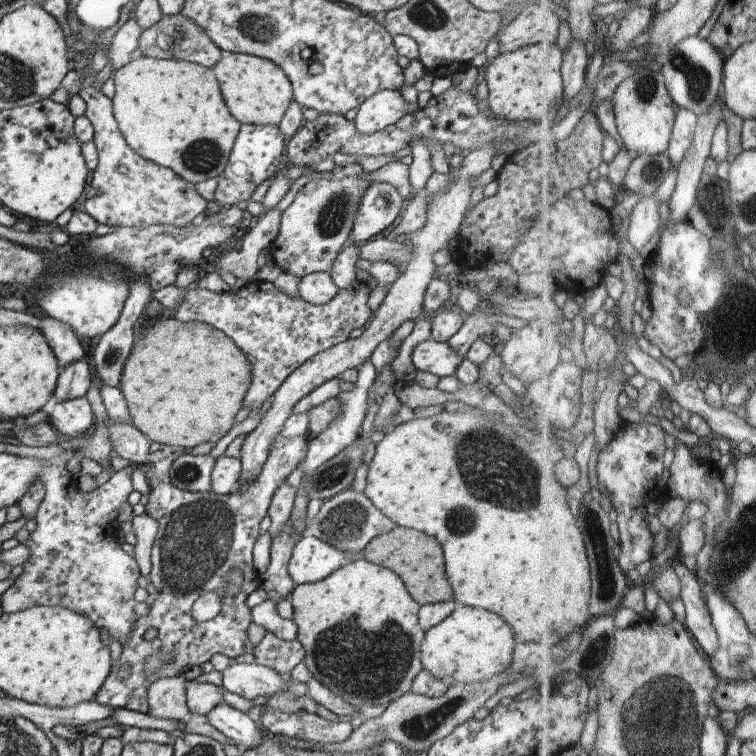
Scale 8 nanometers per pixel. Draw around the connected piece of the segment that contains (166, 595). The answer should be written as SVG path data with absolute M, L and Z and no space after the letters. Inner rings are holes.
M308 432L302 433L296 438L286 438L282 436L282 433L278 433L278 436L274 438L272 442L272 448L258 478L254 482L246 482L239 486L236 491L230 492L226 495L218 495L212 490L210 492L192 492L187 490L180 490L176 488L169 478L170 467L175 458L178 458L181 454L196 450L192 448L171 447L162 443L151 443L148 450L148 458L144 464L131 464L140 468L145 474L148 486L150 487L150 493L145 498L145 513L149 514L158 522L159 528L156 533L156 540L154 546L150 551L151 556L151 574L150 580L158 591L158 596L155 600L149 601L150 614L148 616L138 617L136 624L134 624L134 630L130 632L130 640L124 644L122 648L122 654L120 658L115 661L114 666L111 667L108 678L102 684L102 688L96 694L96 702L104 706L109 706L113 709L124 709L126 706L126 698L130 696L130 692L126 690L126 680L130 680L132 676L132 668L142 668L142 674L146 672L146 660L149 656L154 656L158 653L164 653L170 655L173 653L172 666L167 668L160 668L156 672L147 674L146 677L146 689L149 690L149 686L159 679L161 676L176 676L181 669L186 666L200 666L204 664L213 654L217 656L223 655L225 659L236 658L238 656L253 652L255 645L252 644L250 638L248 638L247 628L250 626L251 609L246 604L246 599L250 594L261 586L262 577L255 570L253 566L253 546L258 540L260 532L260 522L267 515L267 510L271 504L272 496L274 492L278 490L278 486L285 482L289 474L294 472L294 469L302 458L307 456L306 450L311 441L310 434ZM234 569L238 570L242 574L244 582L240 586L240 592L236 596L228 596L222 604L222 610L220 614L208 620L206 622L198 622L192 616L192 607L194 602L198 600L198 597L210 590L216 590L217 592L229 595L230 592L226 592L226 576L230 574ZM155 629L157 635L152 640L146 640L144 635L147 631ZM122 665L130 666L130 672L126 677L126 680L119 678L118 666Z

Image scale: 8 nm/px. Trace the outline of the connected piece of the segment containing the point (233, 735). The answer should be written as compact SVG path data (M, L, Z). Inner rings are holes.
M224 701L206 714L206 720L241 750L256 748L263 740L258 722Z

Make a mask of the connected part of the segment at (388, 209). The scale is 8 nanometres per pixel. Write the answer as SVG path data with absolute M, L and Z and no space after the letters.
M371 182L366 192L360 196L350 242L357 245L372 236L384 232L398 216L404 206L404 198L390 183Z

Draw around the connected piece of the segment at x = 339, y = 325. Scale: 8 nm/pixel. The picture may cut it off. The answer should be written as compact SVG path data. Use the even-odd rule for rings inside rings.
M368 274L369 281L366 282L355 282L353 284L350 284L350 288L338 288L338 292L336 292L336 296L328 302L328 304L320 304L320 306L316 306L314 304L308 304L306 303L306 300L302 300L300 296L298 298L290 298L290 296L286 296L284 292L280 292L276 286L274 286L274 283L270 282L264 282L264 281L258 281L254 280L238 290L230 290L228 292L222 292L222 293L216 293L214 291L210 291L207 289L198 288L195 285L191 286L187 289L186 296L184 296L184 302L178 306L176 313L174 316L180 320L180 322L202 322L206 324L210 324L210 326L213 326L214 328L217 328L219 331L224 332L228 338L231 338L240 350L244 352L244 356L248 358L248 362L250 362L250 368L252 368L250 372L250 386L248 386L248 392L246 392L246 396L244 396L243 400L243 406L244 407L250 407L251 410L260 410L262 408L262 405L269 399L272 398L272 396L275 395L275 392L280 388L280 385L288 376L290 376L291 372L294 372L296 368L299 366L302 366L304 362L306 362L309 358L312 358L312 356L322 352L323 350L328 350L329 348L332 348L334 345L337 345L338 343L344 342L345 340L350 339L350 332L352 330L356 330L356 328L362 328L368 320L370 320L373 317L373 312L370 310L370 307L368 306L368 298L370 295L370 292L376 288L376 280L374 276L371 276Z

